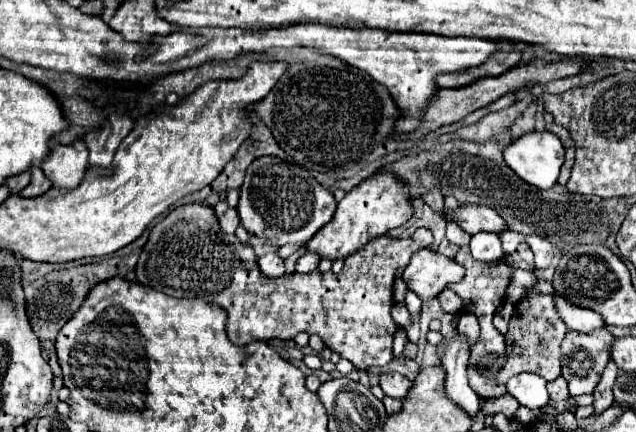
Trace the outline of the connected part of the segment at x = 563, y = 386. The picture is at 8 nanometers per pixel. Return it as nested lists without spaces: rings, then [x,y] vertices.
[[[563,377],[547,383],[547,389],[549,389],[549,395],[553,401],[563,401],[569,397],[569,389],[567,389],[567,381]]]

